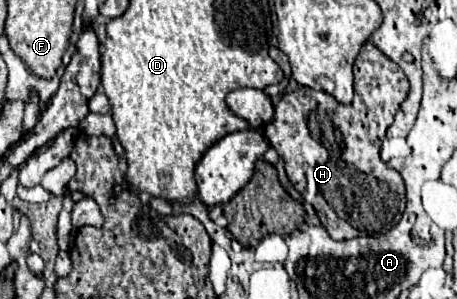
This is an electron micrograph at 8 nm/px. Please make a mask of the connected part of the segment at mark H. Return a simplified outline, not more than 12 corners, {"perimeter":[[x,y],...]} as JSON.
{"perimeter":[[373,42],[353,104],[301,88],[263,136],[333,240],[379,236],[405,184],[379,158],[409,80]]}

